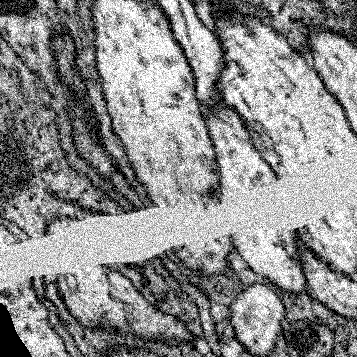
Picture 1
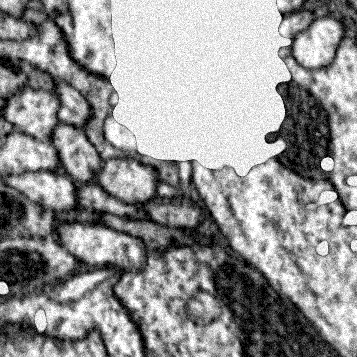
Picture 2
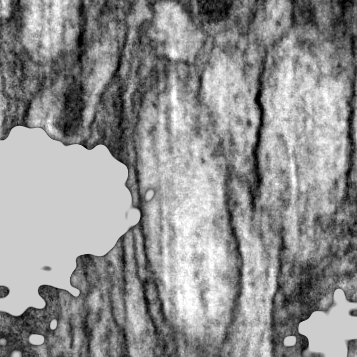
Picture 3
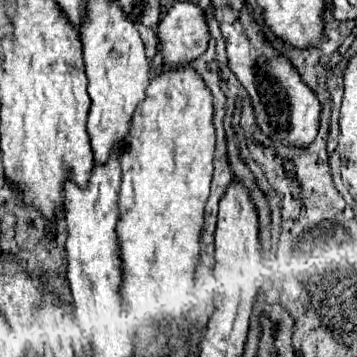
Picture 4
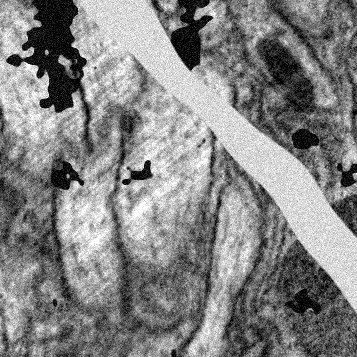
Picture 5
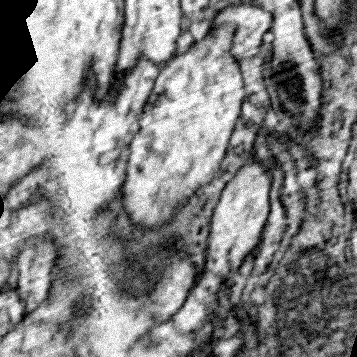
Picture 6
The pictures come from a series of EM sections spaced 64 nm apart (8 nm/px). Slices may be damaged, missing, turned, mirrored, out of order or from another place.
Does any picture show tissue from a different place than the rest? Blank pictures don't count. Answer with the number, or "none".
2

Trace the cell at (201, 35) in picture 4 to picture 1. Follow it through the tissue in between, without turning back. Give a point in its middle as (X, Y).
(255, 315)

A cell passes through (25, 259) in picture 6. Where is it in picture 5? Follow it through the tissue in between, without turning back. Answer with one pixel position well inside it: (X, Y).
(45, 337)

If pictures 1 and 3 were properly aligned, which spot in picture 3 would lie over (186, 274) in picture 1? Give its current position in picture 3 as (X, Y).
(141, 106)

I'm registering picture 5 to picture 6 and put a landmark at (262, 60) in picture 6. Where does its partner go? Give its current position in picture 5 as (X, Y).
(241, 43)

